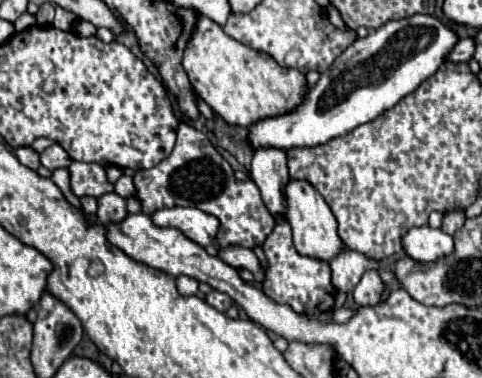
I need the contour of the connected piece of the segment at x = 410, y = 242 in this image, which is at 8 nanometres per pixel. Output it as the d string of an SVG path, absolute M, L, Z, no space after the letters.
M429 226L413 228L403 238L405 252L417 262L435 262L453 254L453 236Z

